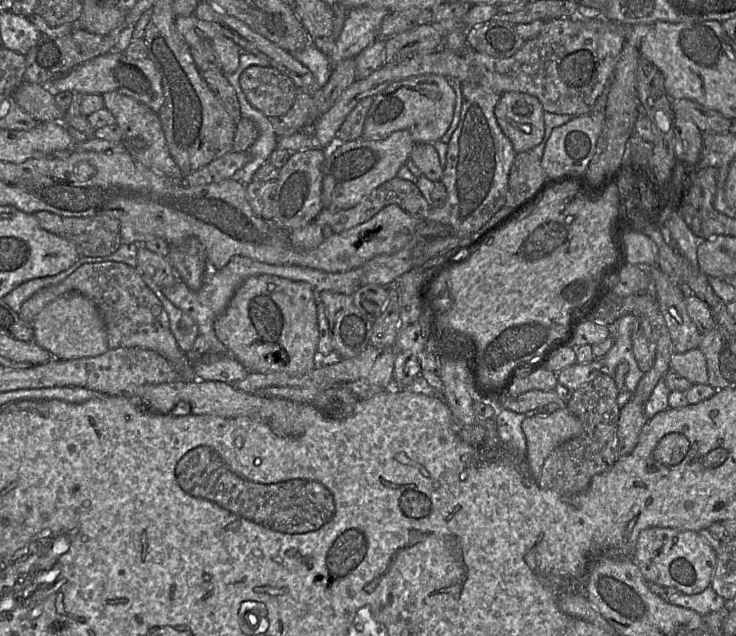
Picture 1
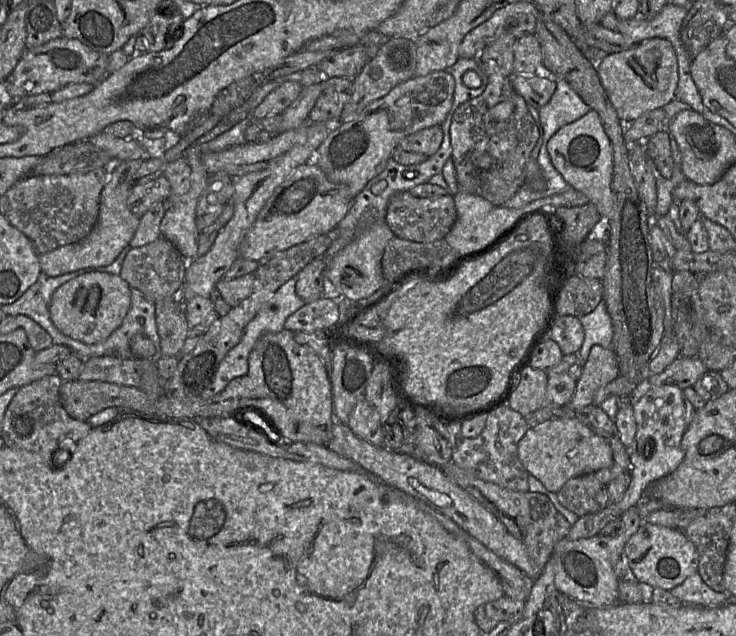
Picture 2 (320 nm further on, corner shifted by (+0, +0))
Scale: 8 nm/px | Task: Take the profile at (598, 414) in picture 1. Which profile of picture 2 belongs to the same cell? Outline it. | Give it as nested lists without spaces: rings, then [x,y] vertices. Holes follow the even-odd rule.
[[[586,473],[569,479],[557,492],[557,496],[559,502],[578,518],[598,512],[609,503],[607,486],[596,478],[595,473]]]

